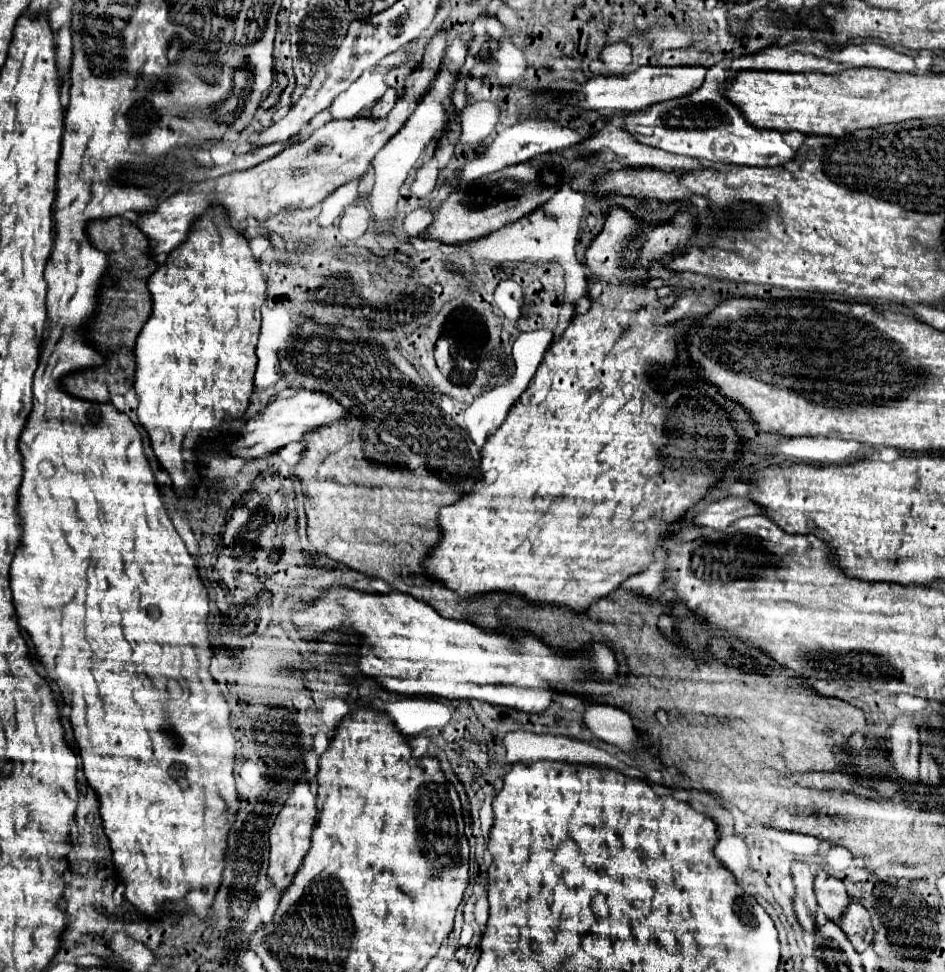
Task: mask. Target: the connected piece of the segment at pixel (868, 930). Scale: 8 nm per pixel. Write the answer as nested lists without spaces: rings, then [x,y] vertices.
[[[858,900],[848,902],[848,908],[842,914],[838,924],[846,932],[846,936],[850,938],[850,942],[854,944],[854,948],[858,952],[866,950],[872,944],[874,930],[872,930],[872,924],[870,924],[870,914]]]

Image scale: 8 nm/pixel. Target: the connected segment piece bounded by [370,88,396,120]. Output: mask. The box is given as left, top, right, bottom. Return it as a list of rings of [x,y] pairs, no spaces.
[[[390,88],[390,90],[376,102],[376,106],[372,108],[372,116],[370,116],[370,118],[374,118],[374,120],[384,118],[384,116],[394,108],[394,104],[396,104],[396,102],[392,102],[392,98],[396,98],[394,94],[396,94],[396,92]]]

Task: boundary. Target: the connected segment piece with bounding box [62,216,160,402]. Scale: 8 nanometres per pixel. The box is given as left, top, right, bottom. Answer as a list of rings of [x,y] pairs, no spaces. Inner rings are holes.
[[[106,218],[106,220],[94,220],[88,226],[90,242],[110,256],[110,266],[106,276],[102,278],[100,288],[100,306],[94,322],[90,324],[90,340],[92,344],[106,356],[106,362],[102,366],[96,366],[94,370],[84,372],[98,372],[98,380],[74,380],[84,372],[68,376],[62,384],[64,388],[74,396],[86,396],[88,400],[96,402],[108,402],[112,394],[126,394],[132,390],[132,378],[136,372],[134,362],[134,340],[138,338],[142,326],[148,322],[152,314],[152,296],[148,290],[148,278],[156,268],[160,266],[152,254],[152,244],[148,236],[130,220],[126,218]]]

